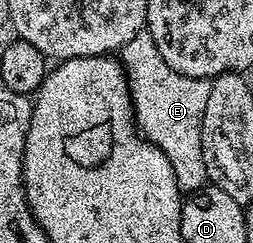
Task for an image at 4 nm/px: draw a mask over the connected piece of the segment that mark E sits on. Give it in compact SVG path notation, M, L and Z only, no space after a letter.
M145 29L122 46L120 62L130 80L134 121L142 138L156 144L169 157L183 192L203 190L208 180L202 152L202 122L204 109L208 106L211 80L176 73L176 69L160 57L156 41L152 41L149 31Z

